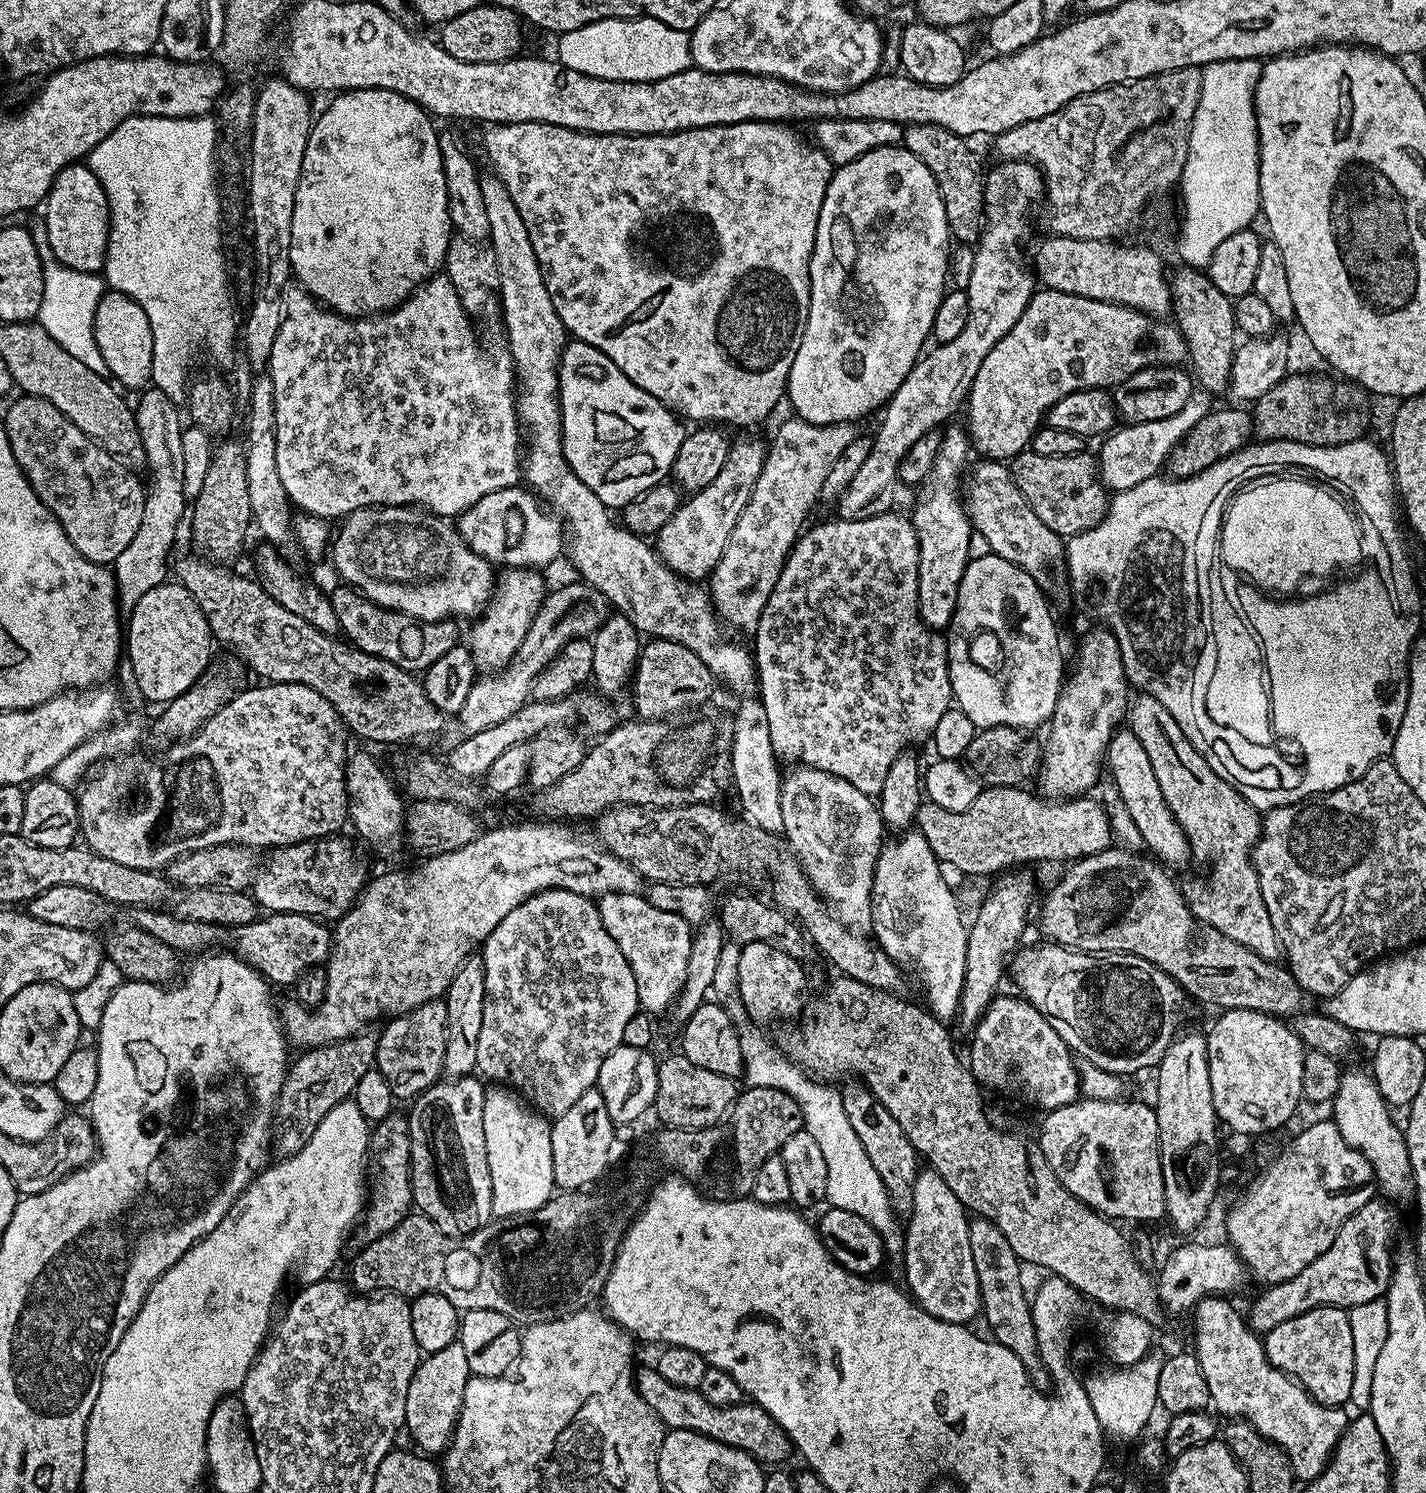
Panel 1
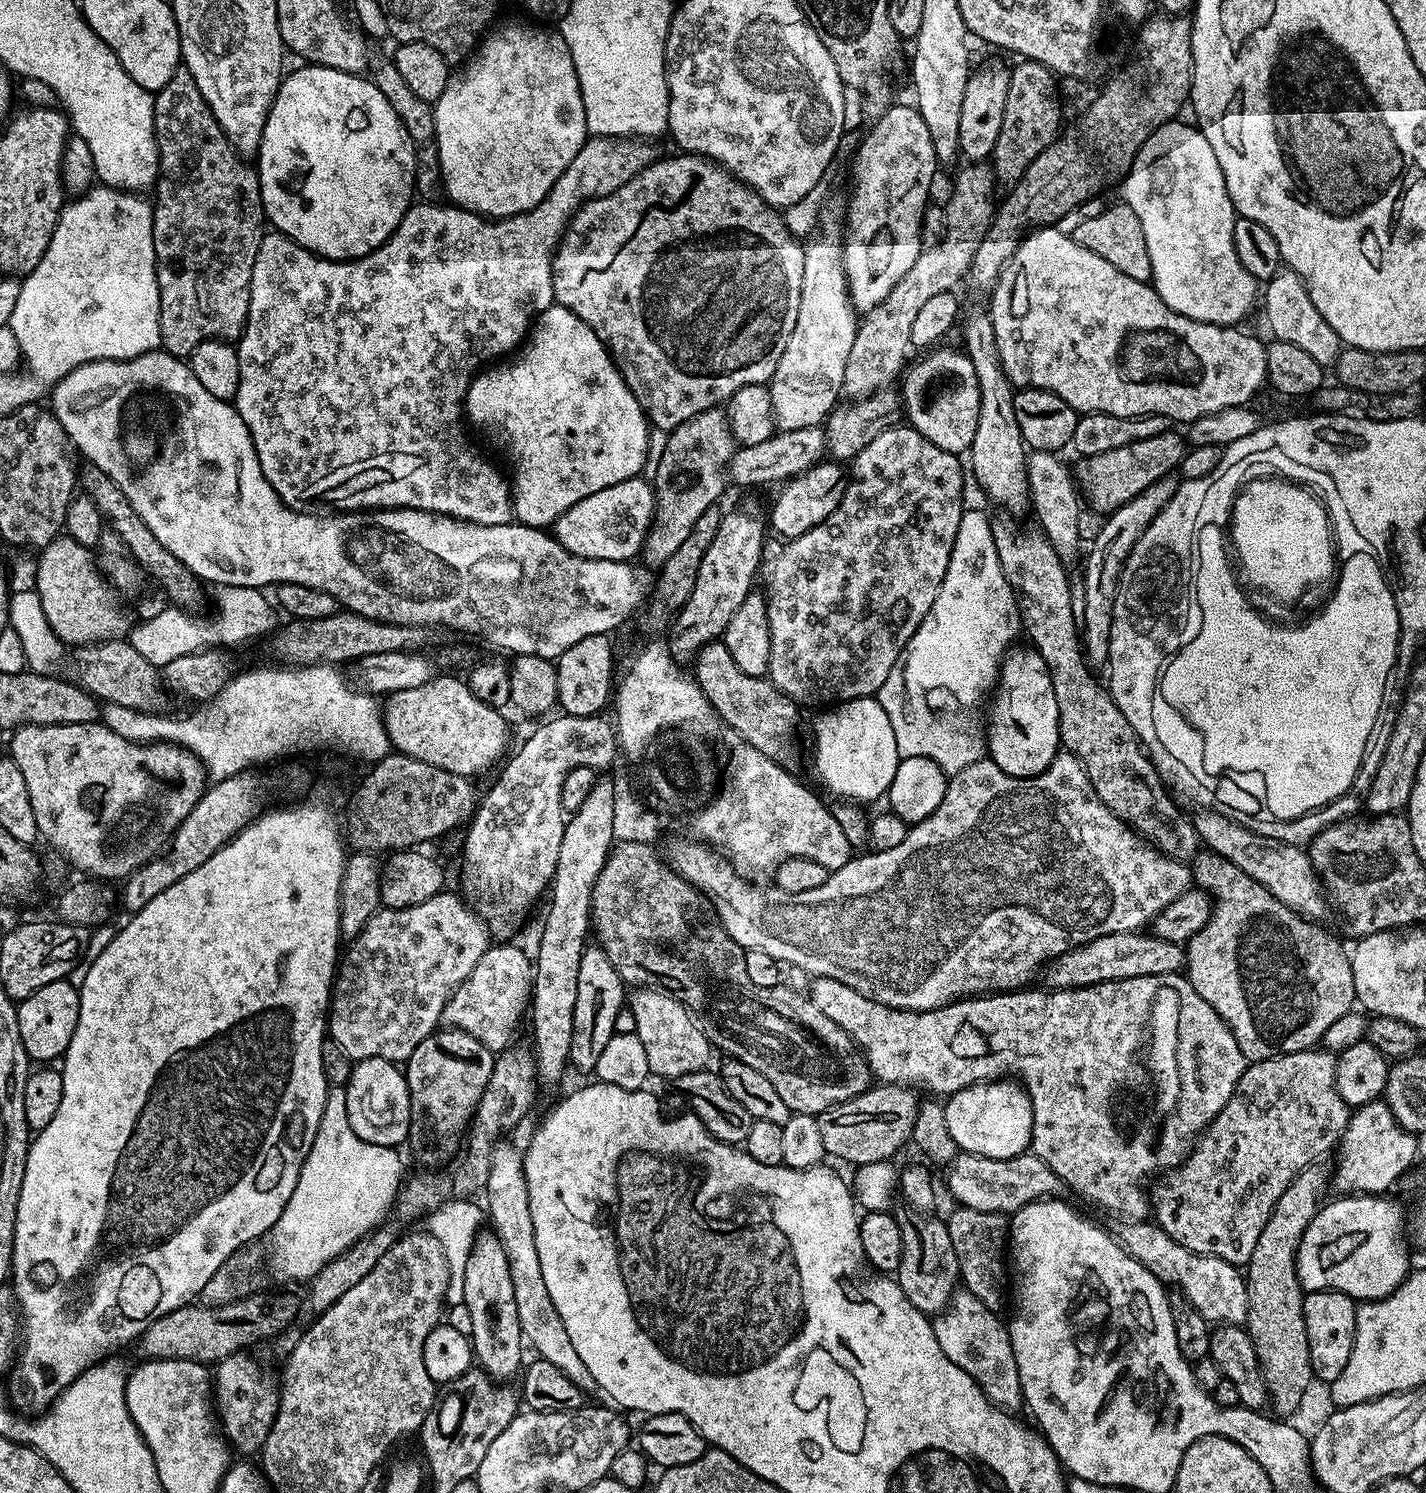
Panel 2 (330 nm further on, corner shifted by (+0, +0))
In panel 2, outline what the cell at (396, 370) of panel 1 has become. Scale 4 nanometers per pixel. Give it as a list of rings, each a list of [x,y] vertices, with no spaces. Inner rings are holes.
[[[592,136],[585,140],[582,150],[574,154],[574,162],[562,170],[562,178],[554,182],[547,198],[530,211],[519,212],[516,216],[489,218],[479,212],[467,212],[465,208],[443,208],[440,202],[413,203],[389,240],[378,246],[378,250],[357,260],[334,261],[315,256],[310,250],[295,244],[289,236],[275,230],[269,231],[258,246],[258,258],[254,258],[248,317],[244,323],[244,333],[235,345],[238,354],[238,392],[234,403],[242,422],[246,422],[250,430],[250,438],[258,454],[258,466],[262,466],[266,482],[274,486],[280,501],[297,510],[359,512],[377,508],[417,508],[423,512],[436,512],[440,516],[453,516],[455,520],[469,520],[471,524],[498,526],[513,523],[509,481],[504,481],[503,474],[482,453],[472,449],[464,433],[464,396],[468,392],[468,385],[473,376],[489,362],[507,357],[504,356],[507,352],[515,353],[525,343],[536,317],[552,307],[552,257],[556,255],[556,248],[573,214],[587,201],[614,194],[614,190],[626,186],[626,182],[630,182],[630,178],[638,175],[643,168],[656,163],[658,153],[652,144],[655,143],[630,136]]]

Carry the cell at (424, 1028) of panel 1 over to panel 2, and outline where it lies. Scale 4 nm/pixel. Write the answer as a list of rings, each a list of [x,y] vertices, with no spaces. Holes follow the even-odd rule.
[[[500,942],[490,946],[486,954],[478,958],[478,966],[474,966],[474,970],[470,970],[468,977],[454,990],[440,1015],[440,1024],[444,1028],[457,1028],[478,1038],[478,1042],[494,1054],[503,1052],[513,1043],[516,1022],[523,1010],[525,1013],[532,994],[533,961],[529,953],[527,956],[514,945],[512,942]]]

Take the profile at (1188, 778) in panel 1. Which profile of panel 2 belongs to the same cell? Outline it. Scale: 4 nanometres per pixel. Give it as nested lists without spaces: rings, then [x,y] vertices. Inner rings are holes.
[[[1201,851],[1191,861],[1190,871],[1195,887],[1207,892],[1215,904],[1206,926],[1186,945],[1186,975],[1194,990],[1226,1021],[1245,1061],[1269,1060],[1317,1047],[1326,1030],[1342,1014],[1353,1011],[1357,1003],[1352,961],[1346,948],[1344,952],[1343,946],[1319,923],[1290,910],[1266,886],[1254,882],[1250,874],[1238,870],[1234,862],[1216,852]]]

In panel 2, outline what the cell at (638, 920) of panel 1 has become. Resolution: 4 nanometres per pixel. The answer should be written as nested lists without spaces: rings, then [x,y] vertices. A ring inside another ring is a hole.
[[[636,988],[633,993],[633,996],[632,993],[630,996],[630,1007],[636,1023],[635,1034],[642,1042],[642,1046],[646,1046],[646,1062],[649,1073],[653,1077],[669,1076],[669,1078],[675,1078],[682,1074],[705,1071],[709,1067],[708,1051],[710,1051],[710,1045],[703,1028],[694,1019],[692,1013],[684,1005],[679,1004],[669,992],[661,992],[659,988]]]

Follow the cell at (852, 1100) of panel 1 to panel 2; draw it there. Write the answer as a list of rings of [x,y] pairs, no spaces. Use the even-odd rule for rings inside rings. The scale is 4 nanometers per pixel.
[[[907,1206],[898,1208],[894,1215],[902,1230],[902,1262],[894,1273],[894,1279],[902,1294],[906,1294],[920,1312],[939,1314],[957,1291],[960,1280],[958,1258],[954,1254],[954,1242],[950,1242],[947,1223],[943,1219],[935,1220],[935,1215],[915,1212]]]

